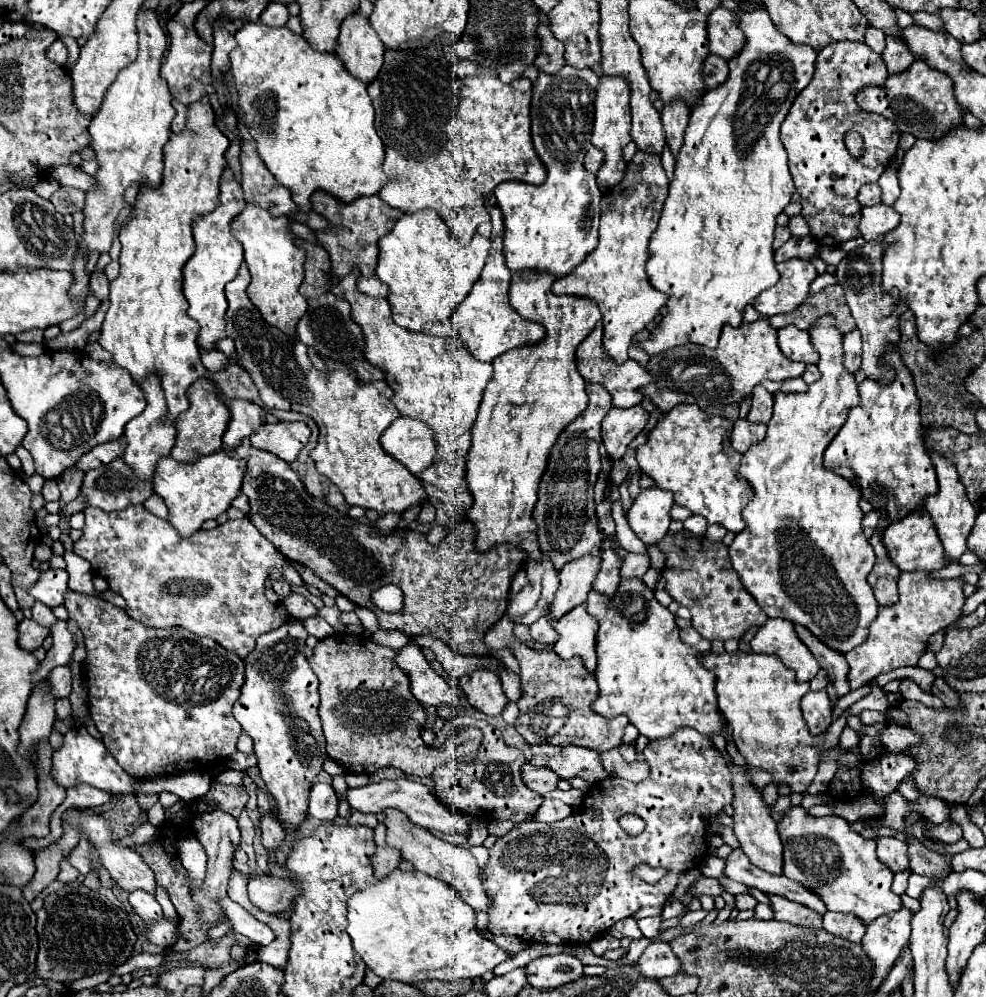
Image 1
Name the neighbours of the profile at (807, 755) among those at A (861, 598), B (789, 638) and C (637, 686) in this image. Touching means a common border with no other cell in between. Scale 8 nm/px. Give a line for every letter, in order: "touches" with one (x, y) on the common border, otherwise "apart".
A: apart
B: touches (782, 664)
C: touches (714, 683)

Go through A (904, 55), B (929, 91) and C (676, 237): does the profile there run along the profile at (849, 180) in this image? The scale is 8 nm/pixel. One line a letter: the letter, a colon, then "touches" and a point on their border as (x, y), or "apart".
A: touches (884, 64)
B: touches (871, 113)
C: touches (784, 119)

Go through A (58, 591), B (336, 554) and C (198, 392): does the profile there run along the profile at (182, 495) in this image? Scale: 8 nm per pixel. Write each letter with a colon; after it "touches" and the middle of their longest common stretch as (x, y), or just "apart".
A: apart
B: touches (245, 467)
C: touches (197, 458)

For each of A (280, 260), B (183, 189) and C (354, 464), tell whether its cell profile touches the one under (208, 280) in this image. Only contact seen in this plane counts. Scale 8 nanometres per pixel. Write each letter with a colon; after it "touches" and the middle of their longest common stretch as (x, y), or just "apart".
A: touches (234, 235)
B: touches (193, 254)
C: touches (226, 297)

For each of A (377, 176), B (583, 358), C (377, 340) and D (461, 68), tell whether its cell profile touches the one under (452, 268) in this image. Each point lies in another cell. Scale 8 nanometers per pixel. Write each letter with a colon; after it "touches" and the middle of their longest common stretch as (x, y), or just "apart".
A: apart
B: apart
C: touches (413, 330)
D: touches (446, 224)

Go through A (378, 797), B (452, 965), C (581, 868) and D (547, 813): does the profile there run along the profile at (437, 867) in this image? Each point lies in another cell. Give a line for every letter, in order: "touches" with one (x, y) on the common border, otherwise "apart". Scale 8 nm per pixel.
A: touches (408, 819)
B: touches (449, 885)
C: touches (485, 890)
D: apart

